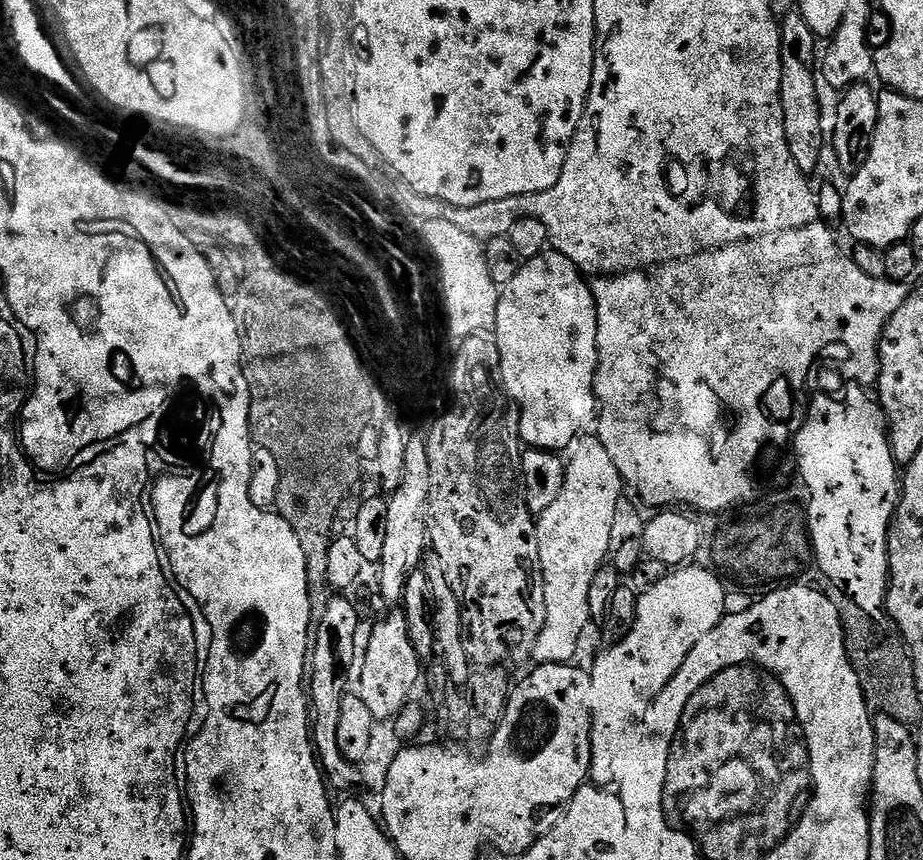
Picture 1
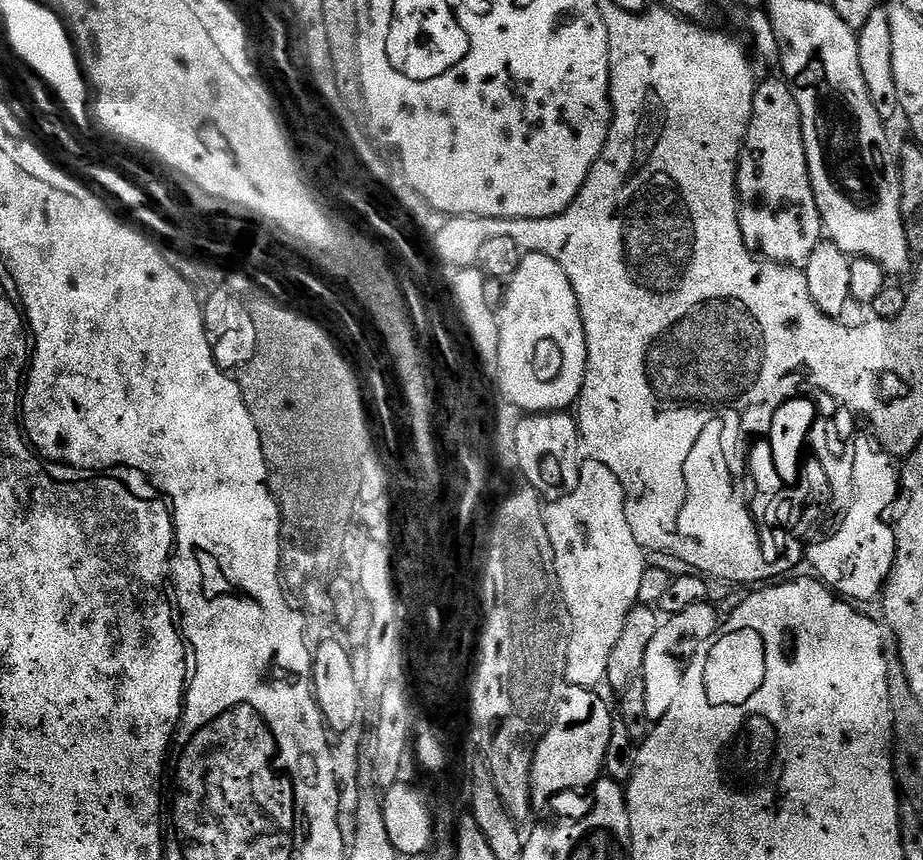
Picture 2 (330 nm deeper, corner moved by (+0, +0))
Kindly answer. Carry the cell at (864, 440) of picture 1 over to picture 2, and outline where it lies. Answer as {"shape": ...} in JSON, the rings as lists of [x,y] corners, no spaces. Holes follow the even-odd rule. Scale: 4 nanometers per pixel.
{"shape":[[[862,448],[860,452],[856,452],[854,456],[854,466],[852,468],[842,468],[838,466],[836,470],[830,468],[830,474],[834,476],[836,484],[844,484],[850,488],[850,494],[856,492],[852,498],[852,508],[848,512],[848,518],[842,526],[842,532],[834,535],[833,539],[823,538],[819,545],[812,546],[812,557],[807,560],[810,568],[814,568],[813,572],[827,587],[849,601],[863,604],[881,595],[884,584],[892,572],[893,562],[896,560],[896,532],[892,524],[880,522],[880,512],[884,510],[884,506],[892,508],[895,505],[896,498],[900,496],[899,474],[892,474],[892,468],[888,464],[888,460],[884,456],[876,456],[872,454],[868,448]]]}

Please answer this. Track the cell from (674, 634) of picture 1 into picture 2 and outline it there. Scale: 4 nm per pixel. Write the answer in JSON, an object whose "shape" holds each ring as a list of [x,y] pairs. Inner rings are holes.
{"shape":[[[703,602],[688,606],[681,613],[669,615],[659,625],[657,634],[650,641],[646,649],[645,664],[642,677],[645,682],[646,714],[649,721],[660,720],[674,701],[678,698],[678,690],[682,690],[684,671],[688,669],[686,661],[696,644],[702,640],[707,642],[718,630],[717,610],[711,603]]]}

